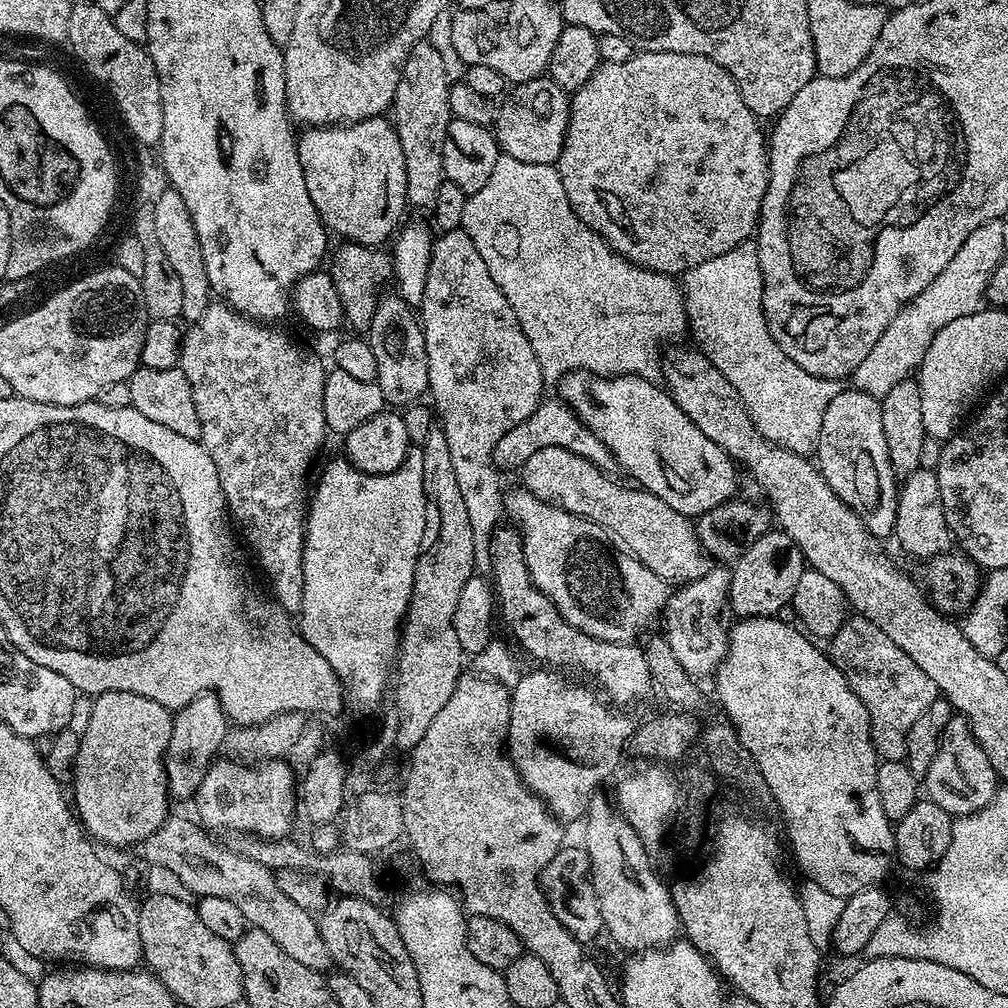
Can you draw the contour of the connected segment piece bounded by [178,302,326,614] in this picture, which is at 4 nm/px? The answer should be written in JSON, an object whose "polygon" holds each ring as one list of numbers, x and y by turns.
{"polygon":[[213,302,209,304,206,314,202,314,202,318,191,321,187,325,186,331,183,333,180,341,180,362,178,367,183,370,186,374,186,382,190,382,190,390,194,390,194,406,198,409,198,418,202,422,202,434,200,435,200,445,203,446,210,454,210,462,214,462,214,470,218,470,218,482,222,486,222,494,224,495,224,501,228,503,228,510,233,521,236,520,240,523,240,528,244,531,244,540,252,547,252,552,256,555,256,560,260,563,262,571,268,575,268,584,272,587,271,595,274,597,277,604,289,614,299,613,300,607,302,606,302,598,304,597,304,525,306,523,306,516,302,509,306,504,306,489,309,487,308,484,308,471,312,468,312,463,316,460,316,455,320,452,320,447,324,444,324,436,326,437,326,429,324,427,324,411,322,410,322,394,324,393,324,378,326,375,326,367,320,360,315,360,312,356,307,356,304,352,292,352,292,344,283,336,280,332,275,332,275,327,269,326,267,323,253,319,250,316,245,316,244,313,236,311,235,308,229,306,226,302]]}

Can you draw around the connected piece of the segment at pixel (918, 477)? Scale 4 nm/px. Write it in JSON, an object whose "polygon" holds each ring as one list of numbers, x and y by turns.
{"polygon":[[931,468,914,470,914,474,903,479,899,485,896,498,896,527,894,529,894,540,900,543,900,548,908,556,916,560,927,562,935,556,941,556,943,552,953,547,954,541,952,531,946,526,946,510,942,510,942,490,938,487,938,478]]}

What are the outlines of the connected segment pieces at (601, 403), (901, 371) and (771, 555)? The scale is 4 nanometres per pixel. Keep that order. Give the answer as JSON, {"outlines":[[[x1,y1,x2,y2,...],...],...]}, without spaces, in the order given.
{"outlines":[[[586,371,568,372,558,381,559,399,571,408,579,420,586,425,612,452,617,465,633,476,641,489,666,502,678,514,699,518,731,501,737,495,737,465,717,444,710,442,690,418,672,401,671,395,659,383,643,380,641,376,593,376]],[[1003,219,982,222,974,234,958,246,958,254,946,262,942,274,922,290,922,294,914,297,886,326,882,338,874,342,870,354,854,370,850,377,851,387,857,392,865,392,871,396,882,398,898,386,898,382,909,379,919,369,922,358,934,342,934,334,942,330,942,326,954,322,954,318,966,318,966,314,974,314,985,307,988,294,988,283,998,266,998,262,1006,255,1004,248]],[[769,530,760,537,753,539,749,548,731,565,732,584,728,587,727,607,737,612,737,617,776,616,783,608,787,609,794,598,794,590,798,586,798,578,806,571,806,561,800,547,782,530]]]}

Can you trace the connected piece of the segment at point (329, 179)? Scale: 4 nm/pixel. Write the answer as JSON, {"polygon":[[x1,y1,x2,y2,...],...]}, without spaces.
{"polygon":[[378,115,369,120,356,120,353,124,308,126,299,133,296,149,302,162,302,174,306,178,306,190,310,190,310,202,314,202,320,221,329,233,336,235,337,232,344,236,340,238,354,244,380,246,385,243,384,239,387,241,401,227,405,219,404,208,409,207,406,158,391,119]]}

